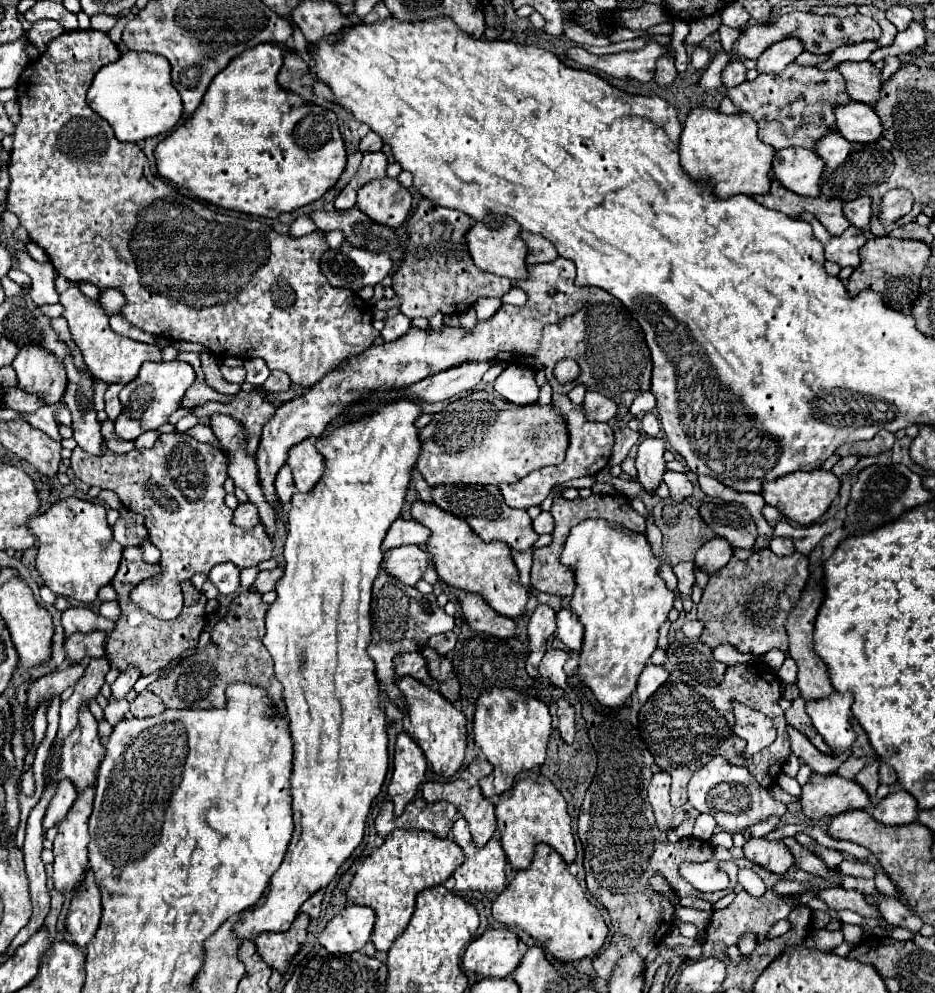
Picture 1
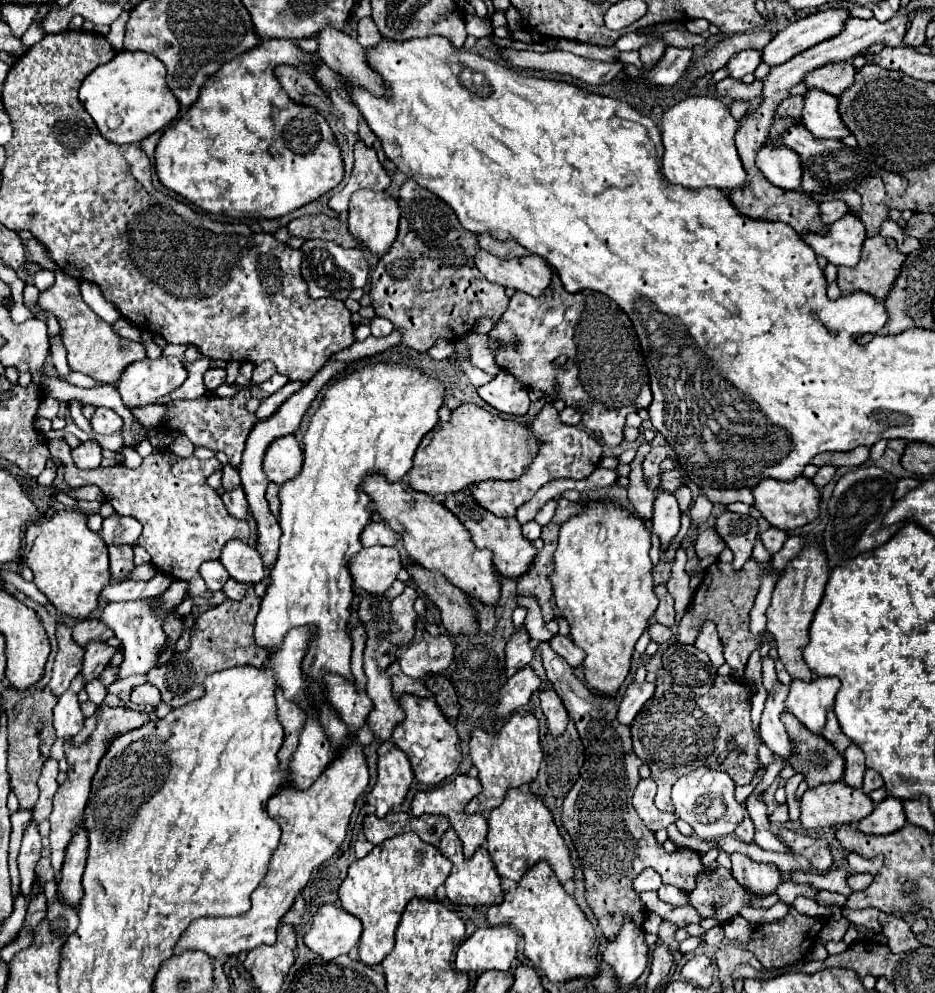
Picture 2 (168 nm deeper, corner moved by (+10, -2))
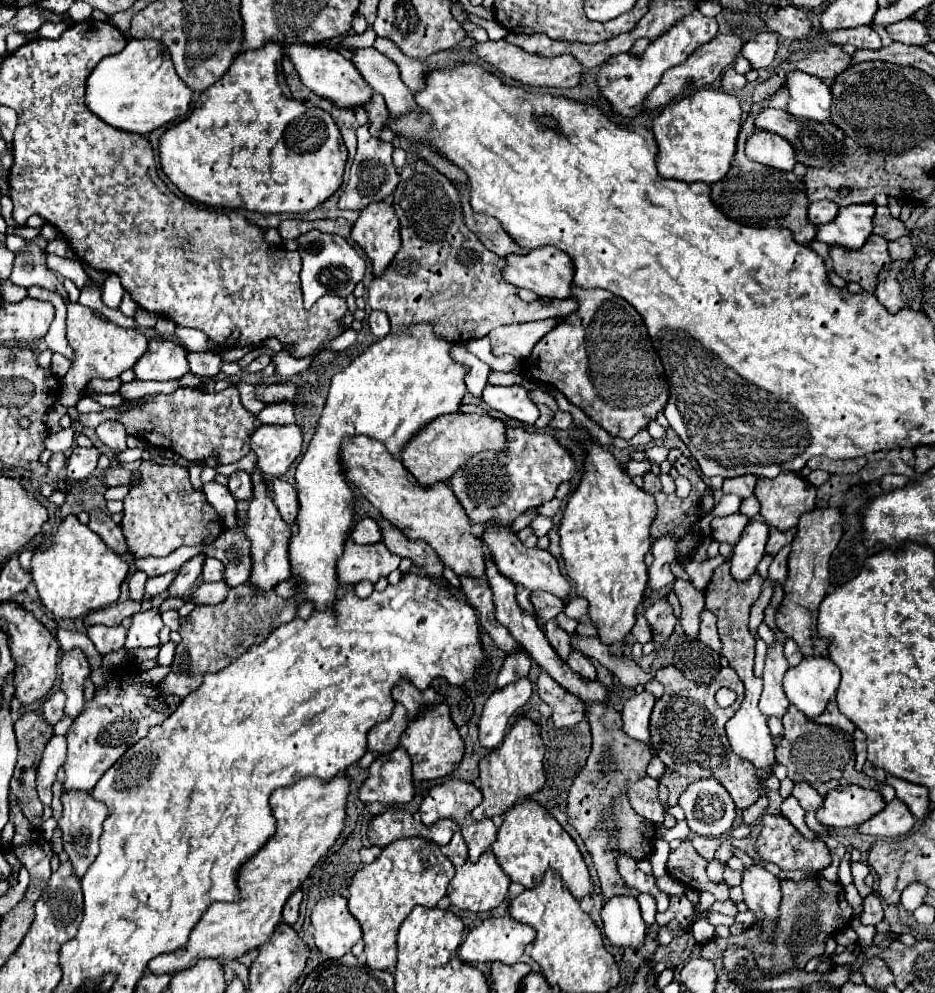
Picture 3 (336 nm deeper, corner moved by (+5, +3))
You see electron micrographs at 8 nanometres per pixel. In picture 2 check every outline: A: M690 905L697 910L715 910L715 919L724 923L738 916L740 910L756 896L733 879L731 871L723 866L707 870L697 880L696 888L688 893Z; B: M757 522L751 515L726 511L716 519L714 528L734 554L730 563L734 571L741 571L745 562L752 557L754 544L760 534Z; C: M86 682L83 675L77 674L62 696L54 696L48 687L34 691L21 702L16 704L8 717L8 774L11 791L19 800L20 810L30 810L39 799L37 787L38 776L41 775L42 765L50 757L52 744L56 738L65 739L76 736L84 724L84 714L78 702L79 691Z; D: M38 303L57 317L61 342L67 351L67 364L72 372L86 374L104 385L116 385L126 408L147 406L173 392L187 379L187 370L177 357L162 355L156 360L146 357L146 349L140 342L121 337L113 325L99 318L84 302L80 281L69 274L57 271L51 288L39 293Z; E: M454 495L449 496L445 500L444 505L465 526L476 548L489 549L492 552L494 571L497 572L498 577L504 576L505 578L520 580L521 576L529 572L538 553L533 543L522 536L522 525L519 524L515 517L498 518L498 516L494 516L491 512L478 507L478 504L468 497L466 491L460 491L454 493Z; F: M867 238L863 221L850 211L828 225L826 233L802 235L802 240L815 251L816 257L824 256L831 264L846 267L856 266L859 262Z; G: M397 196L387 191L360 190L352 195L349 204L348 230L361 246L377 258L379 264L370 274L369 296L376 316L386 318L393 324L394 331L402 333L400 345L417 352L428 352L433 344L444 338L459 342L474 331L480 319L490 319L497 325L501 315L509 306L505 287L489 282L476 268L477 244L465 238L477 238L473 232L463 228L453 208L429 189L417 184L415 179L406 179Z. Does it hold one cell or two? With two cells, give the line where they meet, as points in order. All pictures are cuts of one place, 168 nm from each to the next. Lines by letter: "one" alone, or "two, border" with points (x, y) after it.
A: one
B: one
C: two, border (58, 697), (52, 708), (52, 725), (56, 737)
D: two, border (146, 357), (133, 361), (120, 374), (116, 384)
E: one
F: one
G: two, border (397, 196), (399, 210), (397, 235), (380, 259)

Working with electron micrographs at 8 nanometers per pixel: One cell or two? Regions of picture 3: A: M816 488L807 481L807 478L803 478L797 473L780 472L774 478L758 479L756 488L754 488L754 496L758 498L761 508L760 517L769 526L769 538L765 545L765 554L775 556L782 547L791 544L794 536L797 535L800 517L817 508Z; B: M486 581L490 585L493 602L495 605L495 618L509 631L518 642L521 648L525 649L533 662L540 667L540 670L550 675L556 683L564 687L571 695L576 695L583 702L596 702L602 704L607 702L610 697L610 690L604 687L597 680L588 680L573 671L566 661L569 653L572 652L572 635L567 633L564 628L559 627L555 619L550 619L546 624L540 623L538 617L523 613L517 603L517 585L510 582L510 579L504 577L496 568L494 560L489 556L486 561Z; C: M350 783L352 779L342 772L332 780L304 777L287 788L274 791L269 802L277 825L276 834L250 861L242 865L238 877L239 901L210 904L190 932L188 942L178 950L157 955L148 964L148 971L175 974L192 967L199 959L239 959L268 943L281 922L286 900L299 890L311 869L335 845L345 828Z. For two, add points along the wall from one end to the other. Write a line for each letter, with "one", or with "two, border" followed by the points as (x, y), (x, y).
A: two, border (769, 528), (775, 527), (780, 530), (790, 527), (796, 528)
B: two, border (542, 625), (543, 635), (553, 650), (565, 662)
C: one

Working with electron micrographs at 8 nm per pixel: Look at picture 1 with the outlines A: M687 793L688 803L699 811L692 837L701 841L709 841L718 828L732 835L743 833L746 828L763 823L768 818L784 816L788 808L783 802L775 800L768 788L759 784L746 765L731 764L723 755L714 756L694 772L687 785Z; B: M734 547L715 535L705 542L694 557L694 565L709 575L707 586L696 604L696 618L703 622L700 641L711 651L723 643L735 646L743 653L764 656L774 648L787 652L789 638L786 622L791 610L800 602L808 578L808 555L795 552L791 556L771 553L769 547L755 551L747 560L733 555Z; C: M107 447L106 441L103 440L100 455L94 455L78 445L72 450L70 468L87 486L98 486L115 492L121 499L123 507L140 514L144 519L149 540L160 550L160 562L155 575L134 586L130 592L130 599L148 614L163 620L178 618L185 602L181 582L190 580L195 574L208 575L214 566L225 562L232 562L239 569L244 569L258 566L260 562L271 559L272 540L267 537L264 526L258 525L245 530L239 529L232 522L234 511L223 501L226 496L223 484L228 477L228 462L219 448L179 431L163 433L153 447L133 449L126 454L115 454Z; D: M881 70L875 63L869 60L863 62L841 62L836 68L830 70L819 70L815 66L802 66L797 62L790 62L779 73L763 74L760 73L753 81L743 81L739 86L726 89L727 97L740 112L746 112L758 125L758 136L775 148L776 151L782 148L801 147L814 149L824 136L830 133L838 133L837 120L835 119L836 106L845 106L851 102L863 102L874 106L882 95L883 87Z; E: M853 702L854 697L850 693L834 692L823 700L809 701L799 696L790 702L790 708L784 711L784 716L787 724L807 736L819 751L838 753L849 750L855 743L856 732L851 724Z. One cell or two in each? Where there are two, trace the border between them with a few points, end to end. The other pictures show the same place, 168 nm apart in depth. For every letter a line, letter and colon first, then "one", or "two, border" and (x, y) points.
A: two, border (699, 813), (708, 813), (716, 821), (718, 827)
B: two, border (732, 554), (723, 567), (709, 576)
C: one
D: two, border (835, 69), (842, 76), (846, 92), (852, 98)
E: two, border (808, 701), (805, 706), (806, 713), (816, 731), (832, 751)

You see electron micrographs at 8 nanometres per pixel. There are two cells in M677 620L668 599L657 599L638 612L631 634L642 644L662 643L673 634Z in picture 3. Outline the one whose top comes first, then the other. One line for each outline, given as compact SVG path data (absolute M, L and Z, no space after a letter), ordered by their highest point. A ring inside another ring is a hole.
M657 599L642 609L642 612L647 623L650 623L651 631L654 631L653 642L662 643L668 640L678 620L674 616L672 604L668 599Z
M642 610L636 616L636 623L632 627L631 634L634 635L636 641L642 644L653 642L654 631L651 631L650 623L647 623Z

